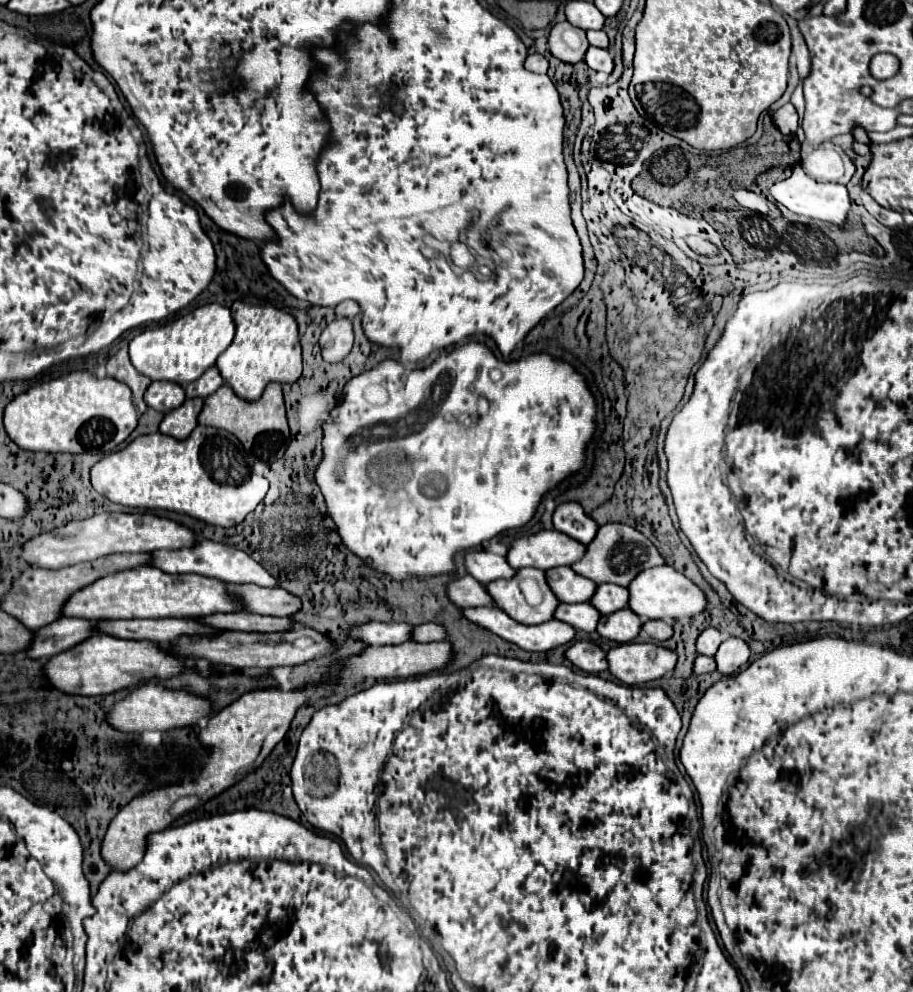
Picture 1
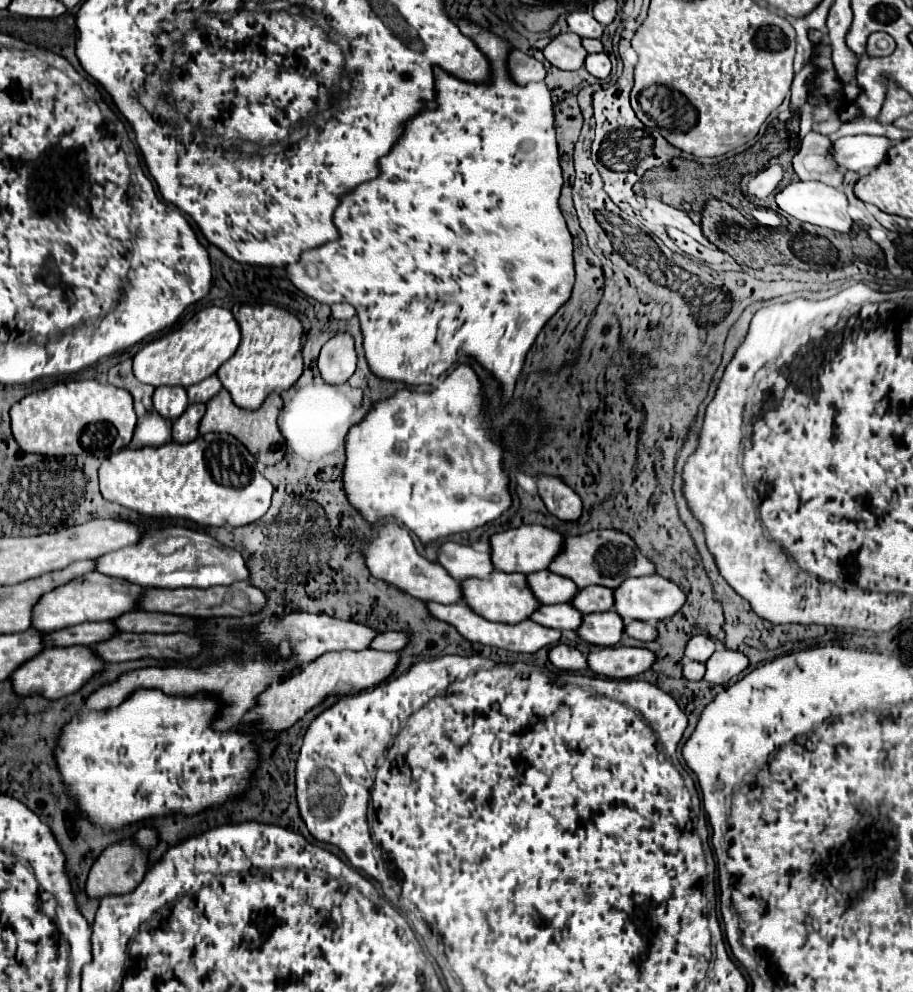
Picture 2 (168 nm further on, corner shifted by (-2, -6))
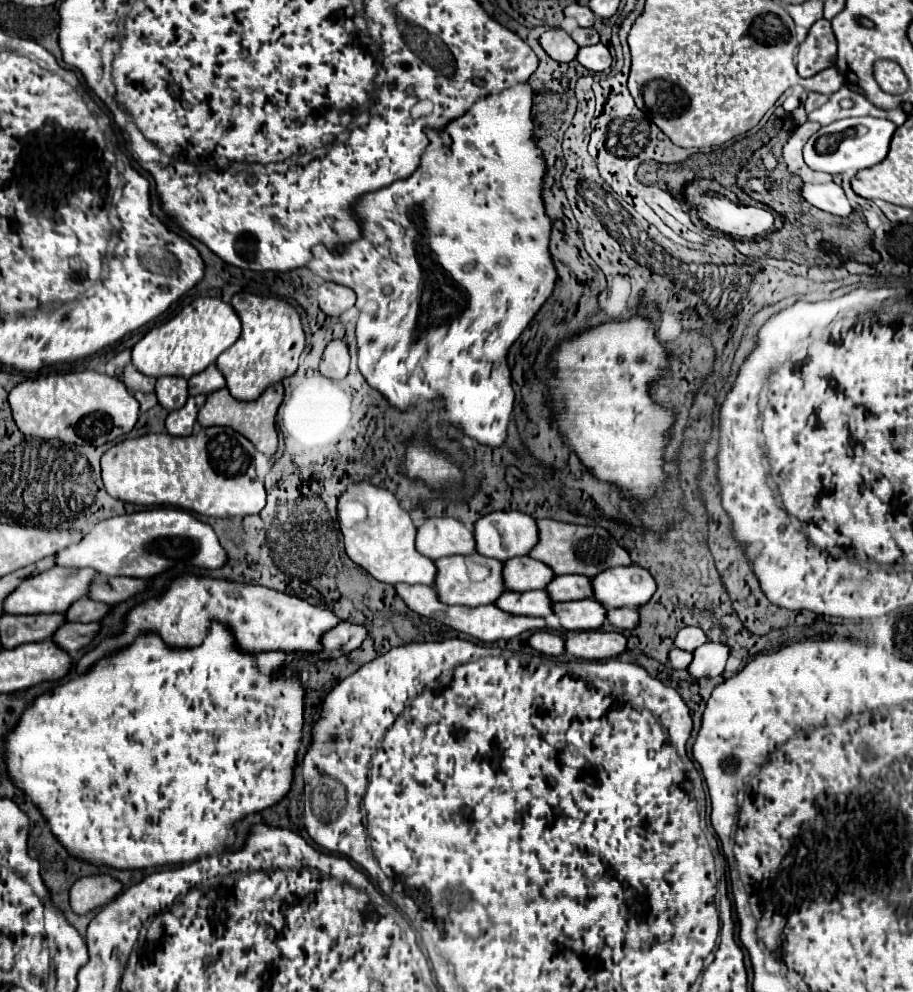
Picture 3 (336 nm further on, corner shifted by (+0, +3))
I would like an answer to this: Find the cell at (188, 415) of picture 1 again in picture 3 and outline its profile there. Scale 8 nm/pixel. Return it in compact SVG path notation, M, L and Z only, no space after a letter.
M190 396L188 402L180 408L180 410L172 410L166 418L166 430L172 436L188 436L192 434L194 422L196 422L196 414L200 404L206 400L206 396Z

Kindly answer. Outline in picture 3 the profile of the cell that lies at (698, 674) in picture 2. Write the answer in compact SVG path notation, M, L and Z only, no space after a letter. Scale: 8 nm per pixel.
M672 648L670 654L668 654L668 660L670 660L670 666L672 666L672 668L686 668L688 662L692 660L692 656L690 656L688 652L684 652L684 650Z

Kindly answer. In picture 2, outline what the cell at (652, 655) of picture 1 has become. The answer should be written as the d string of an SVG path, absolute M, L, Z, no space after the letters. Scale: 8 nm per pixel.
M592 647L588 653L590 669L608 679L632 679L652 669L654 663L654 653L642 647Z

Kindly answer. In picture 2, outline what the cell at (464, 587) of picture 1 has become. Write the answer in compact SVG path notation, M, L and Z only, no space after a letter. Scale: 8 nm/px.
M388 523L386 527L378 529L374 541L364 549L366 565L370 573L378 579L384 579L386 583L392 583L406 591L408 595L422 599L422 601L434 601L442 605L454 605L464 601L462 597L462 585L452 575L444 571L444 567L426 561L422 555L418 555L410 533L404 527L398 527L396 523Z

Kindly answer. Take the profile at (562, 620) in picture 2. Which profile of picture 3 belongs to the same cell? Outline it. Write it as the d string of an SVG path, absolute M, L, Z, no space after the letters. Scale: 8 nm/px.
M506 590L496 598L496 608L514 614L514 616L548 616L552 614L552 602L544 590L528 590L528 592L514 592Z

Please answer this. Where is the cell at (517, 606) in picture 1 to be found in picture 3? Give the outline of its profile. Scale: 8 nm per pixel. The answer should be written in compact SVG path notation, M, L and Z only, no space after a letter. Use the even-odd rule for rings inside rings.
M470 554L470 556L444 556L440 560L434 560L436 564L436 580L434 580L434 590L438 594L438 600L444 604L464 604L464 606L482 606L482 604L494 604L494 600L506 590L504 582L502 582L502 564L494 558L486 558L482 554ZM468 560L472 560L474 564L480 564L482 568L488 570L488 576L474 582L468 576Z

